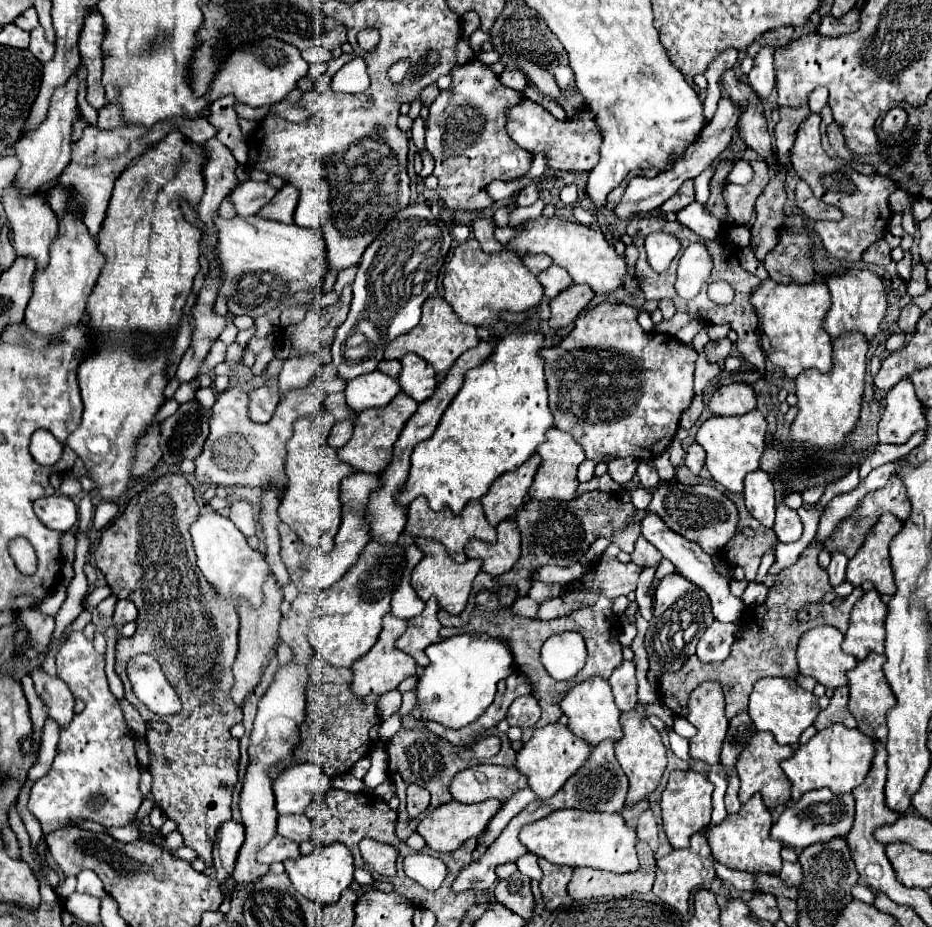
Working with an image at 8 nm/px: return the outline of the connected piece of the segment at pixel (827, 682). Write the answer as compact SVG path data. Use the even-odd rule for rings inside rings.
M821 625L809 629L797 647L799 671L805 677L817 679L829 689L847 685L847 671L853 669L859 661L853 655L843 653L841 649L843 633L835 627Z

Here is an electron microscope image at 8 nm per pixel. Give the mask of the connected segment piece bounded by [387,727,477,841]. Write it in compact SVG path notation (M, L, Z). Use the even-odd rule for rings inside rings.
M413 727L413 729L399 729L397 735L387 743L387 753L389 753L389 767L387 767L387 773L393 781L393 785L397 787L397 797L401 801L399 809L397 809L397 823L395 823L395 833L401 841L407 841L407 837L403 837L403 811L405 811L405 789L411 785L411 783L417 783L421 787L425 787L429 793L431 793L431 809L451 801L451 791L449 791L449 785L451 785L451 779L471 767L471 765L477 764L477 761L459 759L459 747L451 749L451 743L445 741L445 739L439 739L435 737L431 731L423 729L423 727ZM399 777L403 779L403 787L399 787Z

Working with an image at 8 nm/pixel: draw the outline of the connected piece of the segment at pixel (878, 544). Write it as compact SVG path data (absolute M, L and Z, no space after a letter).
M883 513L871 533L867 535L867 541L857 551L853 559L849 559L847 565L847 581L855 587L861 587L863 583L871 581L875 583L879 593L895 593L895 577L891 571L891 557L889 557L889 545L891 539L903 529L903 523L895 519L891 513Z

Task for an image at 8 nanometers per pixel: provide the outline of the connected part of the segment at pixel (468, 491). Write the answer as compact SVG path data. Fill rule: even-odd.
M479 327L477 335L481 341L489 341L493 351L483 363L467 371L463 387L449 403L433 437L415 445L409 479L399 495L401 505L425 495L433 511L445 505L459 513L467 501L481 499L501 473L519 469L545 441L545 433L553 425L543 357L539 355L545 335L519 329L491 335L485 327Z

